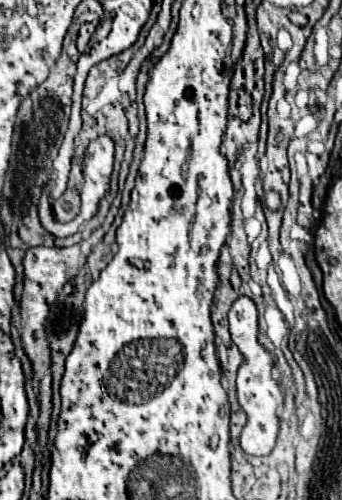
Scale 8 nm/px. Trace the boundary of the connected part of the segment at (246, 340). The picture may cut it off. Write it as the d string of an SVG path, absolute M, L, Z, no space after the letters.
M239 297L229 311L229 331L233 343L239 347L243 355L243 363L237 371L237 399L243 411L247 413L247 423L241 431L241 447L247 455L269 455L275 447L275 439L279 433L279 417L277 411L283 407L285 391L277 377L273 377L275 357L269 353L257 339L259 335L259 311L251 297Z

